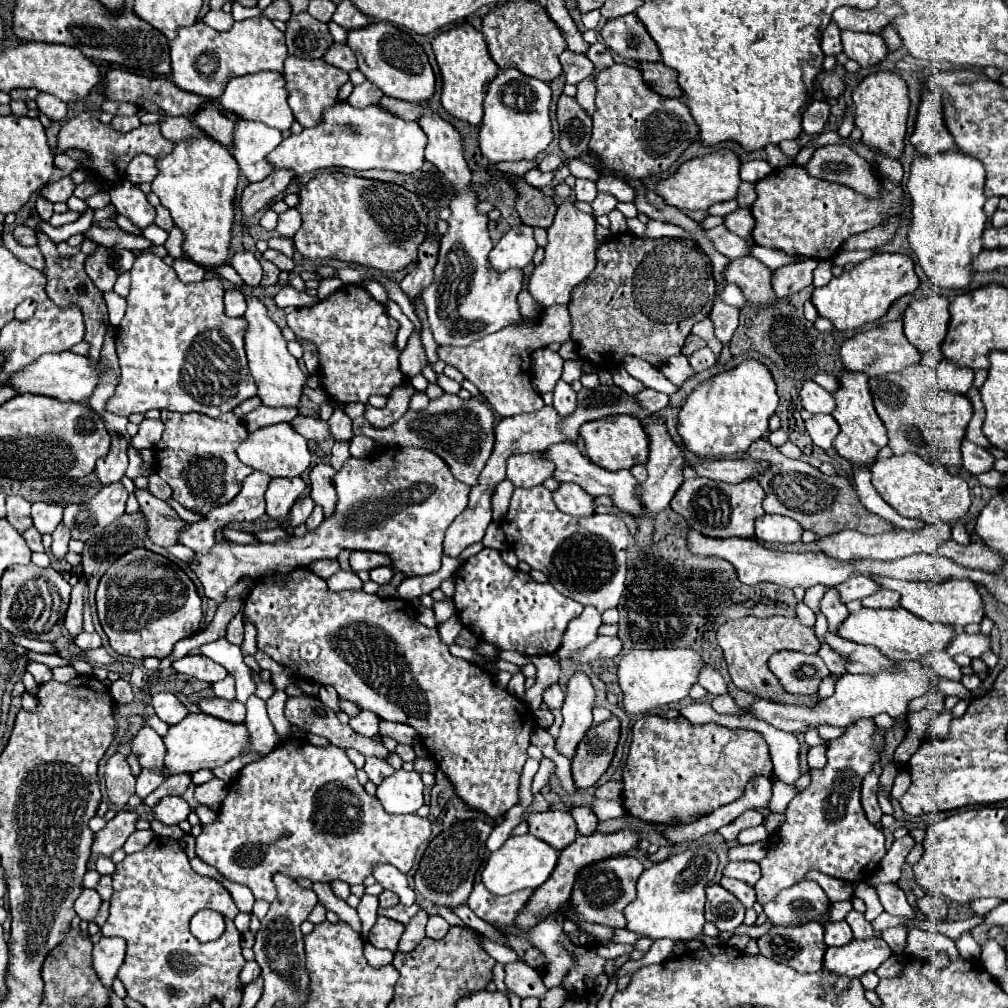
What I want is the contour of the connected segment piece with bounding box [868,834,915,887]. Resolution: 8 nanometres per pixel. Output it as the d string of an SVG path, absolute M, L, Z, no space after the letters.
M909 834L896 839L879 863L880 869L874 872L873 877L870 877L868 882L873 887L881 883L897 882L901 877L901 867L905 863L905 858L914 845L915 841Z

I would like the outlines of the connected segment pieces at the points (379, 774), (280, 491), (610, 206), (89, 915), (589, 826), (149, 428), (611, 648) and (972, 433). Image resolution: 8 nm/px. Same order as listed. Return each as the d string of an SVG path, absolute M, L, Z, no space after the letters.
M379 757L365 759L365 773L373 783L381 783L387 775L393 775L393 767L387 761L379 761Z
M291 477L291 479L271 479L269 489L265 493L265 501L267 501L267 515L271 519L277 519L283 527L287 527L289 521L289 509L293 507L295 501L299 501L303 497L307 489L307 483L303 481L303 477Z
M599 193L597 199L595 199L591 205L593 205L593 217L601 217L601 215L605 215L605 213L609 213L609 211L615 209L617 199L615 199L613 195L603 195L603 193Z
M83 889L75 901L75 911L83 921L93 921L101 907L101 895L95 889Z
M573 807L571 815L573 815L573 819L577 823L577 829L579 829L581 835L593 833L595 827L597 827L597 823L599 823L597 817L595 817L595 813L589 807Z
M145 419L139 425L139 433L131 437L131 447L137 451L151 449L153 445L157 445L161 435L163 435L163 423L159 419Z
M615 635L615 637L597 637L591 645L587 645L583 651L579 651L573 661L581 661L581 663L591 663L595 659L613 659L615 655L619 655L623 649L621 645L621 639Z
M977 403L977 405L973 405L973 407L975 407L975 413L973 413L973 419L969 421L969 427L967 427L967 439L973 441L975 445L981 445L981 447L993 447L993 445L989 443L989 439L983 437L983 431L981 431L983 415L985 415L983 403Z

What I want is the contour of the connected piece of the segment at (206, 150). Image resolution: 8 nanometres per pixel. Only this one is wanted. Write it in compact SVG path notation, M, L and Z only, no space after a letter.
M149 101L137 103L143 111L159 115L161 133L175 143L173 153L157 159L157 177L151 183L151 191L161 199L171 211L175 225L185 233L183 251L203 267L217 267L225 263L227 247L231 241L231 225L233 225L233 197L239 179L239 165L227 147L213 141L193 125L191 117L169 117L161 113L157 105L149 105Z

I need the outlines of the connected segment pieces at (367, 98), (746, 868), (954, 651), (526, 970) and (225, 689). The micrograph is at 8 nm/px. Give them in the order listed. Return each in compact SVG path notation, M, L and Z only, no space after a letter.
M365 81L365 83L361 83L361 85L357 85L353 89L353 93L349 95L347 101L353 107L367 107L371 103L377 103L381 97L383 97L381 89L377 89L377 85L373 85L371 81Z
M747 861L729 863L723 869L723 875L731 877L731 879L739 879L747 885L755 885L761 879L761 867L759 867L759 863L747 863Z
M983 619L983 627L977 635L965 635L963 631L957 633L957 637L951 641L951 645L947 647L947 653L951 657L959 655L959 653L965 653L973 659L979 659L983 653L987 653L991 649L991 627L993 627L993 621L991 619Z
M525 963L505 965L505 985L519 997L543 997L549 991L543 983L543 975Z
M227 675L223 681L213 685L213 691L217 697L225 697L225 699L235 699L235 677Z

